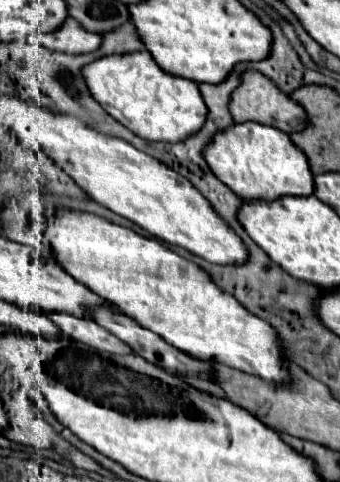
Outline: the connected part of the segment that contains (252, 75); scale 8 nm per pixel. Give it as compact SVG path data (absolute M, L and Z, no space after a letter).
M247 70L243 74L241 86L231 96L229 110L231 110L233 118L235 118L235 122L249 122L249 120L253 120L253 122L259 122L259 124L265 124L265 126L275 126L275 128L283 130L285 134L299 132L309 122L305 108L301 104L297 104L289 94L281 92L271 78L267 78L265 74L261 74L257 70Z

